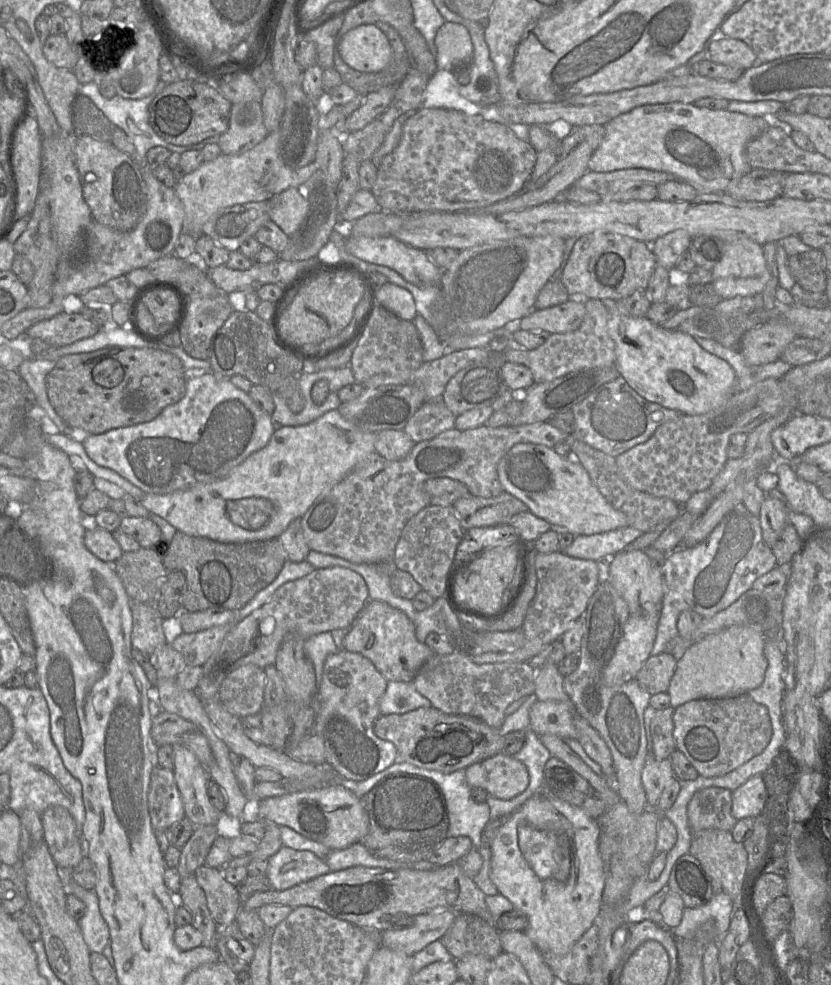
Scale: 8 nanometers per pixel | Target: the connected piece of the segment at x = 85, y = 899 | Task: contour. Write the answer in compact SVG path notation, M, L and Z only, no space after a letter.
M58 868L63 889L66 895L72 894L85 904L85 914L78 920L83 939L90 952L102 953L106 944L111 948L109 927L100 912L95 891L79 886L72 877L72 871L72 868Z

